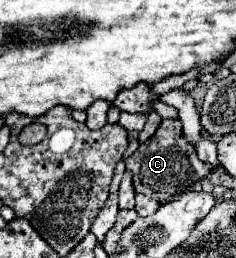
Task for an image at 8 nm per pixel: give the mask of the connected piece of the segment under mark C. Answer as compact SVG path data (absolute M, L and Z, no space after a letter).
M165 118L159 124L155 136L139 144L139 148L125 160L125 164L127 164L127 170L133 174L135 192L141 192L147 198L153 198L159 202L173 200L175 194L185 192L193 182L199 182L213 172L213 166L197 158L197 150L187 142L181 122L177 118Z

